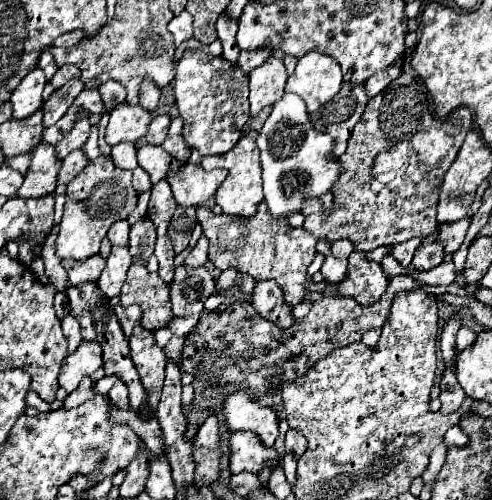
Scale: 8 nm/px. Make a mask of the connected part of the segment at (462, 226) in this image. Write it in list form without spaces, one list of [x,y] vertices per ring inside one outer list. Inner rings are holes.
[[[471,213],[461,221],[445,223],[439,227],[439,241],[445,245],[445,253],[455,253],[461,247],[463,237],[469,229],[469,223],[471,223]]]

